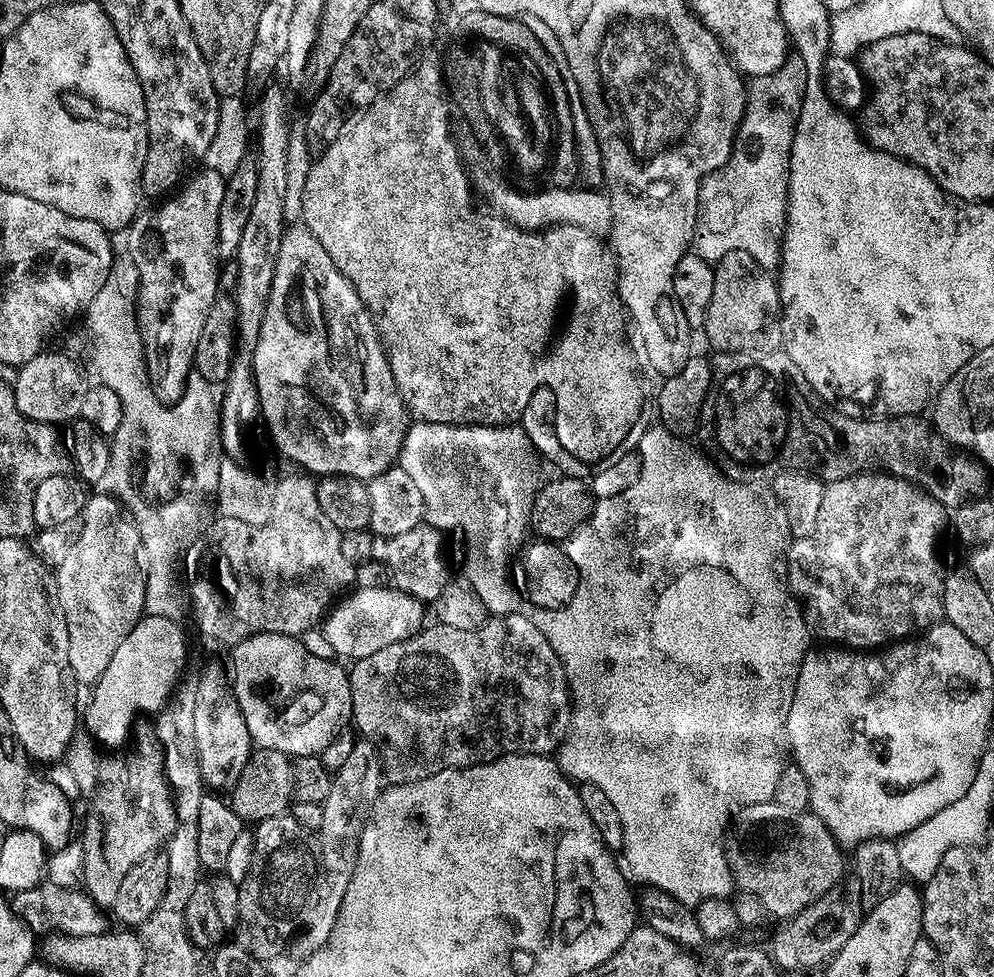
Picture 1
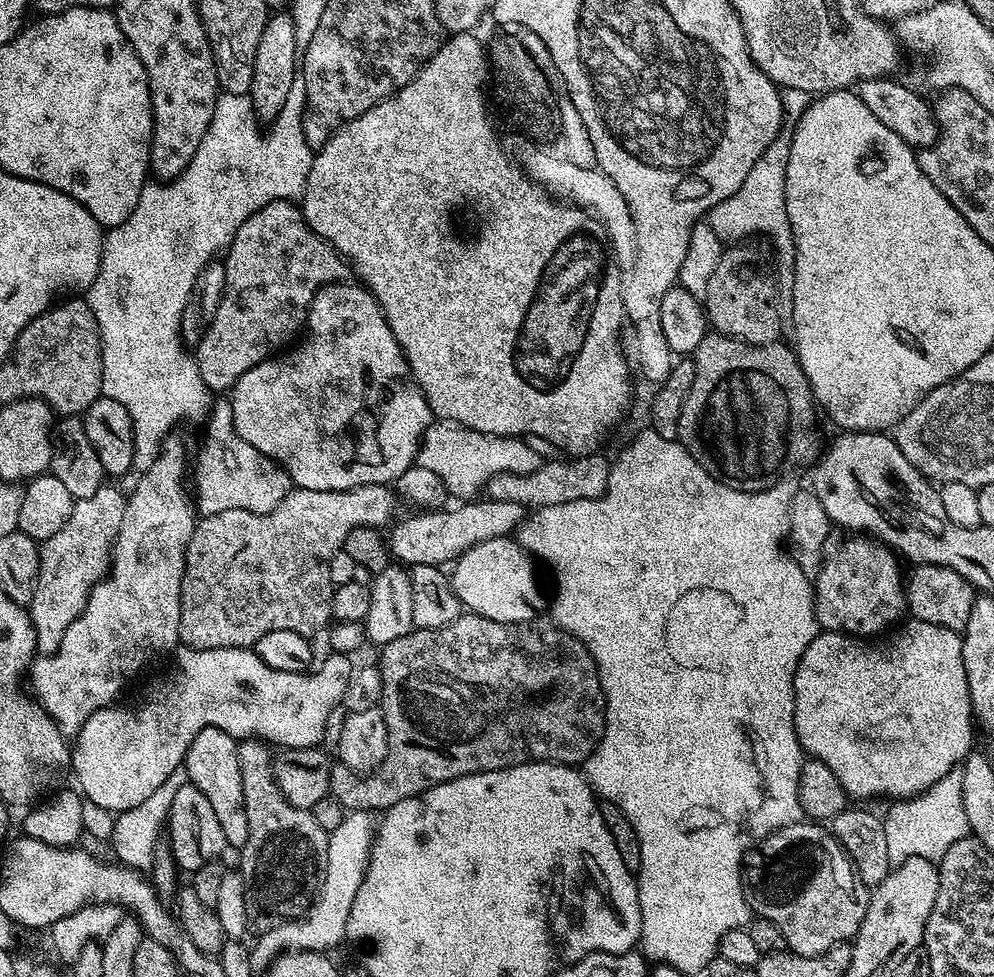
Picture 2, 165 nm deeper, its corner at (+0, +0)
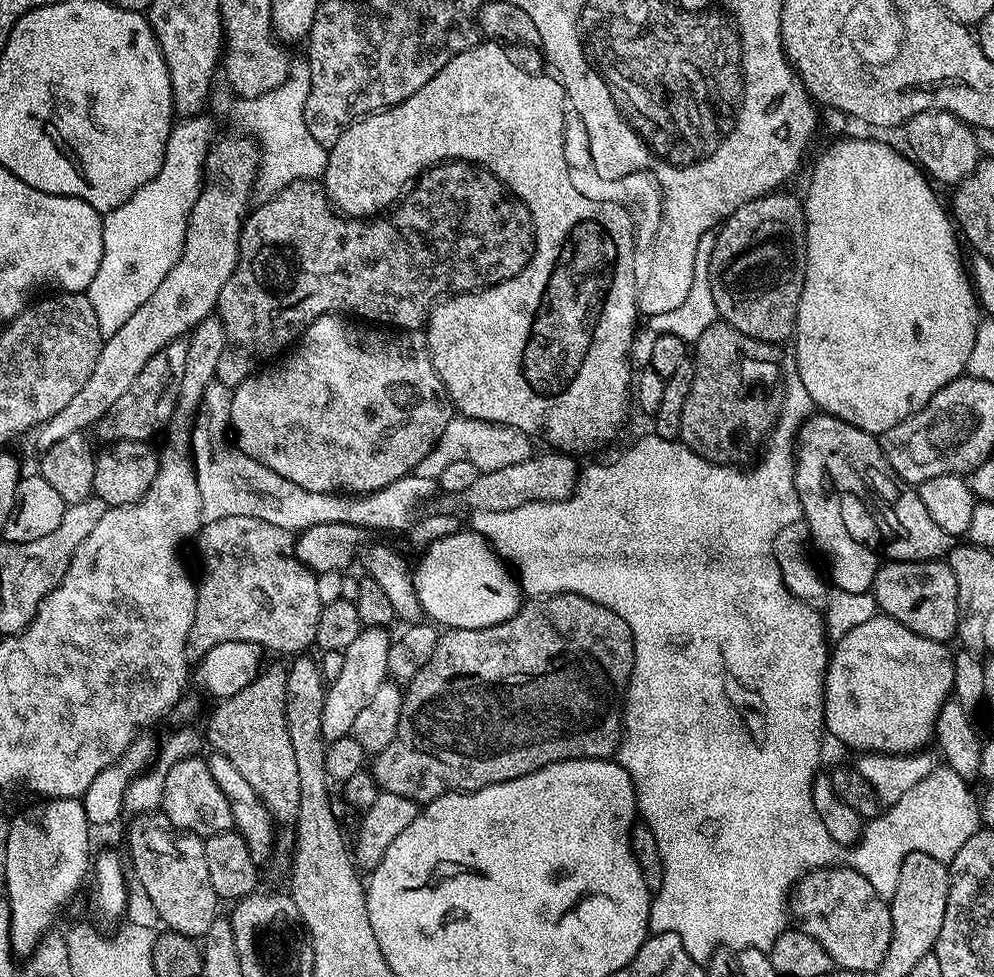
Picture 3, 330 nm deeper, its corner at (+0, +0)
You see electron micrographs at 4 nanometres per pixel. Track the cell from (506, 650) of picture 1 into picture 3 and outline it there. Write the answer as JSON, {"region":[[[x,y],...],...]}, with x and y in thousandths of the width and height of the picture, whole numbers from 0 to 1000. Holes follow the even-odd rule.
{"region":[[[562,606],[559,610],[545,610],[532,613],[530,616],[524,617],[523,623],[509,637],[498,639],[492,643],[453,643],[444,646],[436,671],[421,686],[414,696],[409,697],[408,703],[405,705],[406,722],[404,723],[404,729],[406,731],[406,737],[400,735],[400,747],[396,751],[396,759],[392,759],[392,764],[388,764],[388,768],[377,771],[375,778],[378,779],[376,779],[374,783],[372,782],[374,795],[378,797],[378,806],[392,813],[404,813],[404,817],[412,817],[413,819],[418,819],[420,824],[426,825],[433,822],[437,817],[448,815],[450,811],[480,811],[489,805],[497,805],[501,800],[513,800],[517,796],[525,796],[529,792],[537,792],[537,788],[545,788],[557,780],[565,780],[566,778],[610,778],[619,775],[620,768],[624,764],[624,755],[626,752],[628,710],[632,706],[632,695],[636,693],[637,682],[638,657],[636,656],[636,650],[630,641],[630,637],[626,633],[622,633],[622,628],[618,628],[618,624],[614,624],[602,616],[594,616],[594,612],[586,612],[581,608],[573,608],[572,606]]]}

